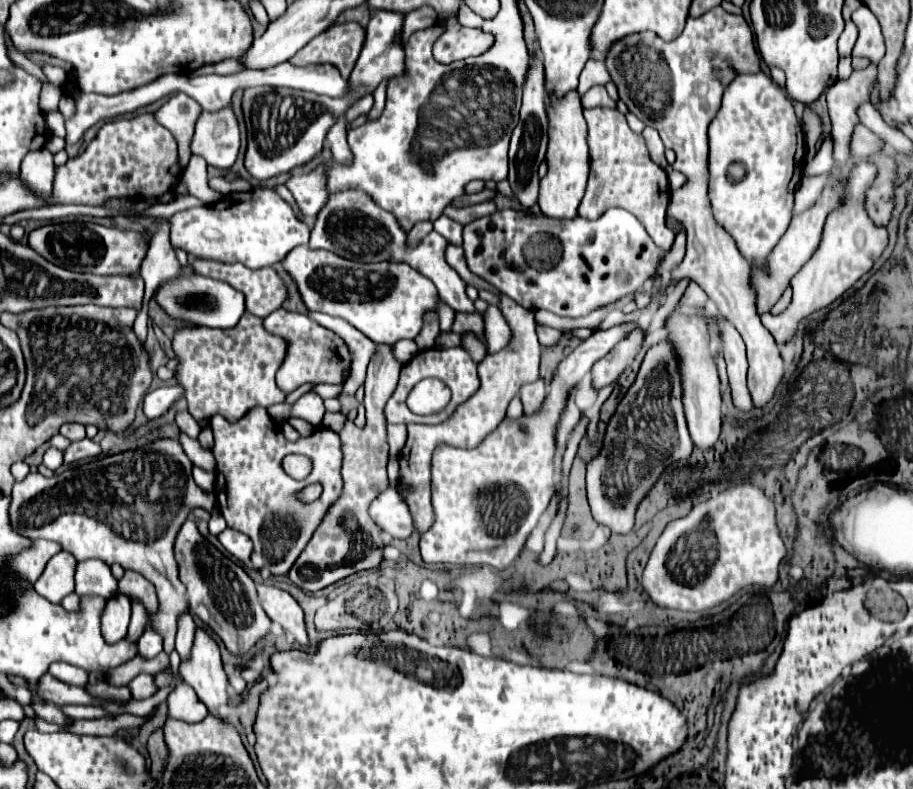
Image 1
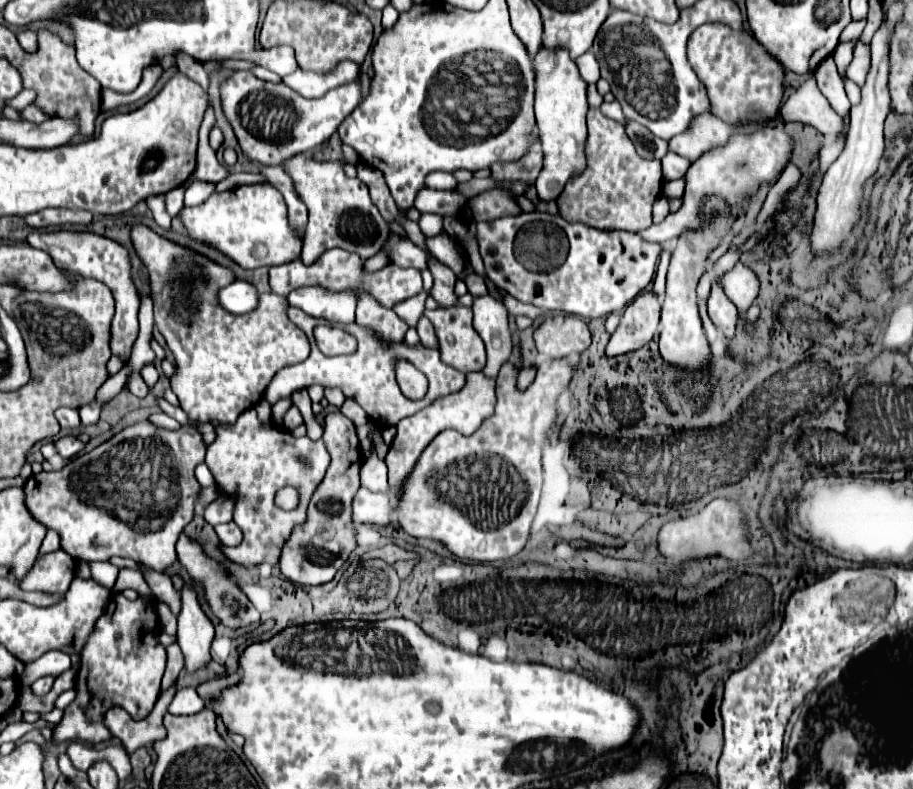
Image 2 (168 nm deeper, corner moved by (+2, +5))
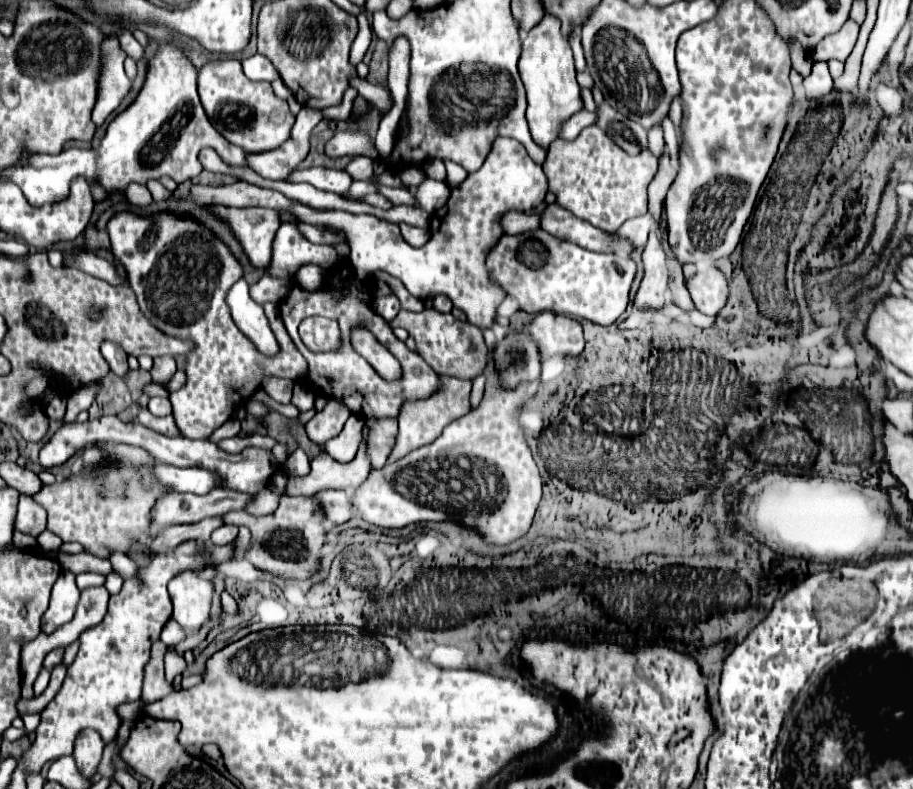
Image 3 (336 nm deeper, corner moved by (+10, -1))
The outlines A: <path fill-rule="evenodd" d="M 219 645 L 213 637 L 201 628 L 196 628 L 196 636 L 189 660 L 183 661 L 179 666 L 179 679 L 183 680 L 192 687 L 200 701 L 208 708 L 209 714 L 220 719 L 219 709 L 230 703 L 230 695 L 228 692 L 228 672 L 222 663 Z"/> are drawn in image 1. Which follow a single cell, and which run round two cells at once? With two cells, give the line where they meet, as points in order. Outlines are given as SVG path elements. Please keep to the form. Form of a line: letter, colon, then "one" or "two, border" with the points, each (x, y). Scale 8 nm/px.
A: one

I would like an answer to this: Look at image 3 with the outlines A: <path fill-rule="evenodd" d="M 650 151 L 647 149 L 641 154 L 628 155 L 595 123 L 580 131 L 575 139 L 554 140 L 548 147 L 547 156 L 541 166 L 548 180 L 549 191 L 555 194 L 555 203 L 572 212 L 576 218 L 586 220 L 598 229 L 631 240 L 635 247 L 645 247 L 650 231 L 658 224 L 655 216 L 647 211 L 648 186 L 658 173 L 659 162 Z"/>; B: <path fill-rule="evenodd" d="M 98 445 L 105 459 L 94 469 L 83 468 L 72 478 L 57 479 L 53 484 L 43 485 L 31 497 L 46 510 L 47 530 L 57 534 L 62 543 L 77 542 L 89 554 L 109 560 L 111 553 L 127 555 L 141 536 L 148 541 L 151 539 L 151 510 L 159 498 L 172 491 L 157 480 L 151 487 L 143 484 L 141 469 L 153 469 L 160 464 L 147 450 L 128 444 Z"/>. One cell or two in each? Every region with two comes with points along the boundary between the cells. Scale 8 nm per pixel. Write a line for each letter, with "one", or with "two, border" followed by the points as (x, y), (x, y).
A: two, border (647, 211), (641, 215), (629, 218), (613, 233)
B: one

